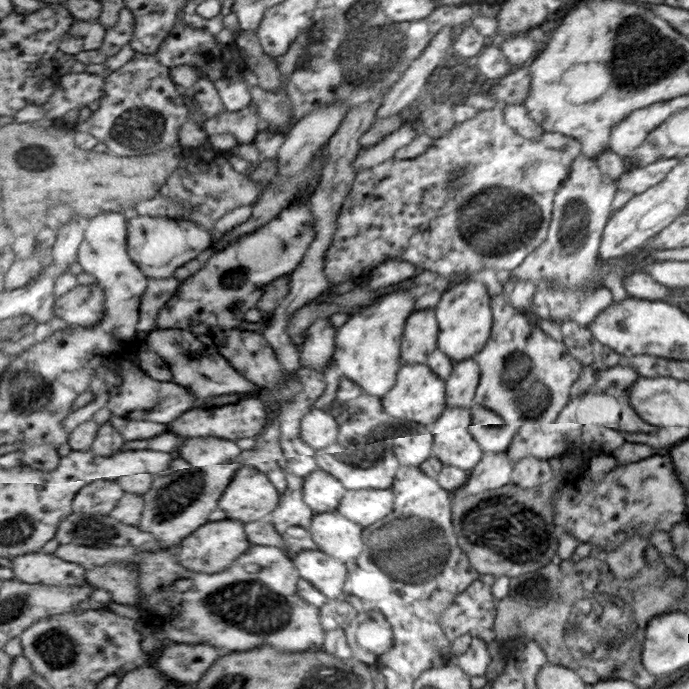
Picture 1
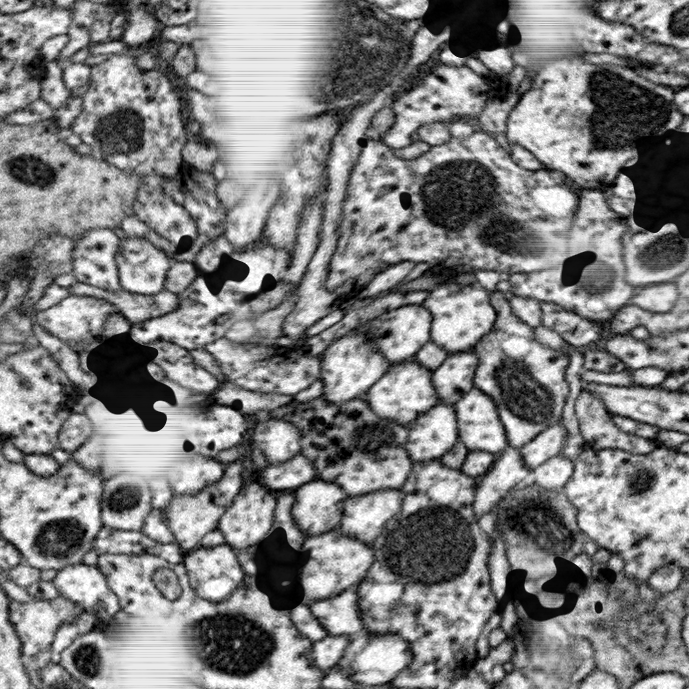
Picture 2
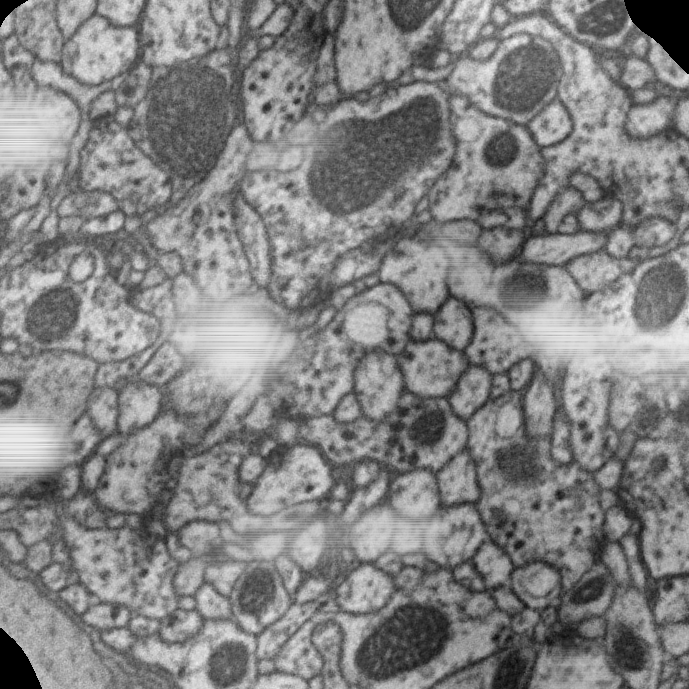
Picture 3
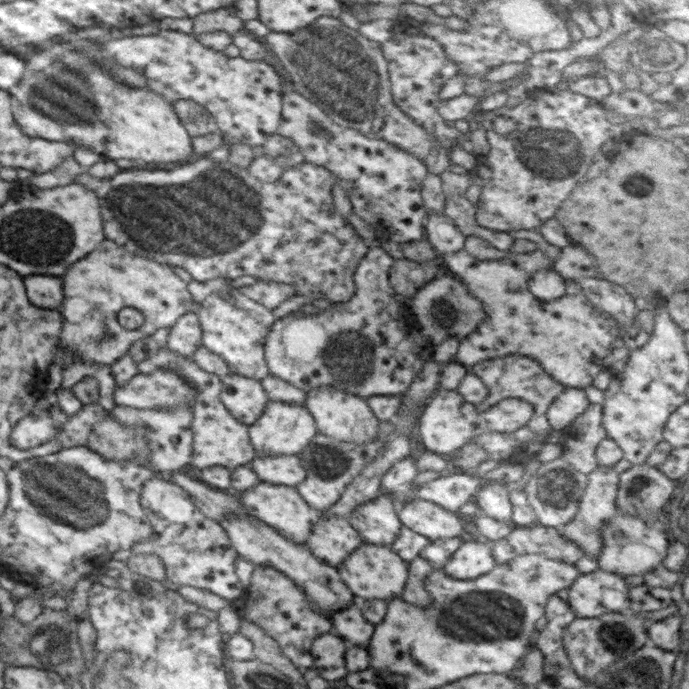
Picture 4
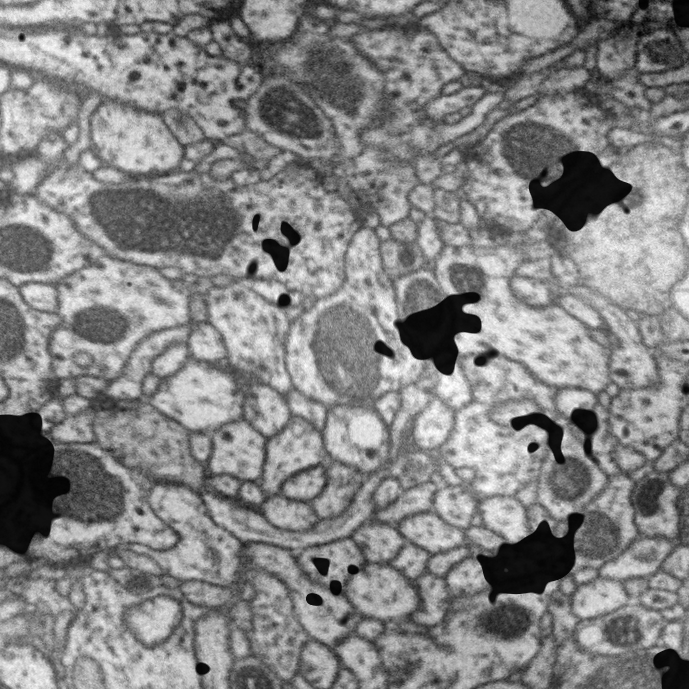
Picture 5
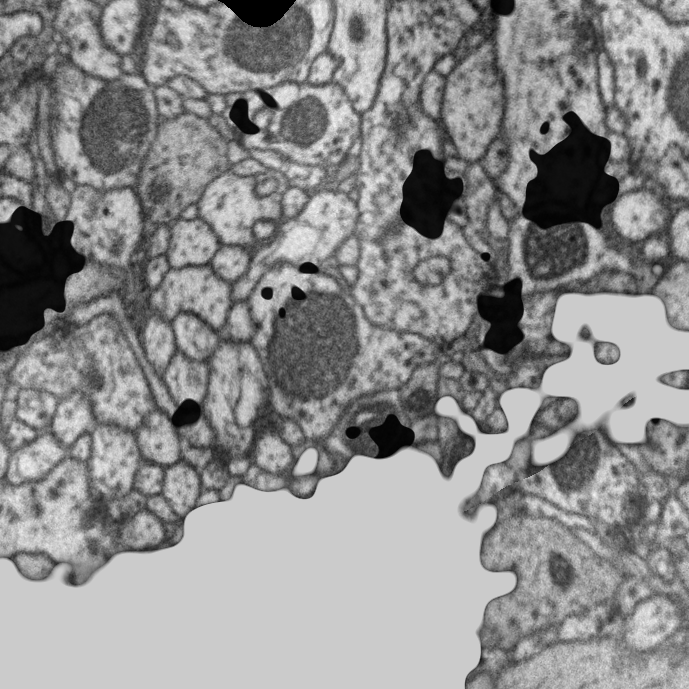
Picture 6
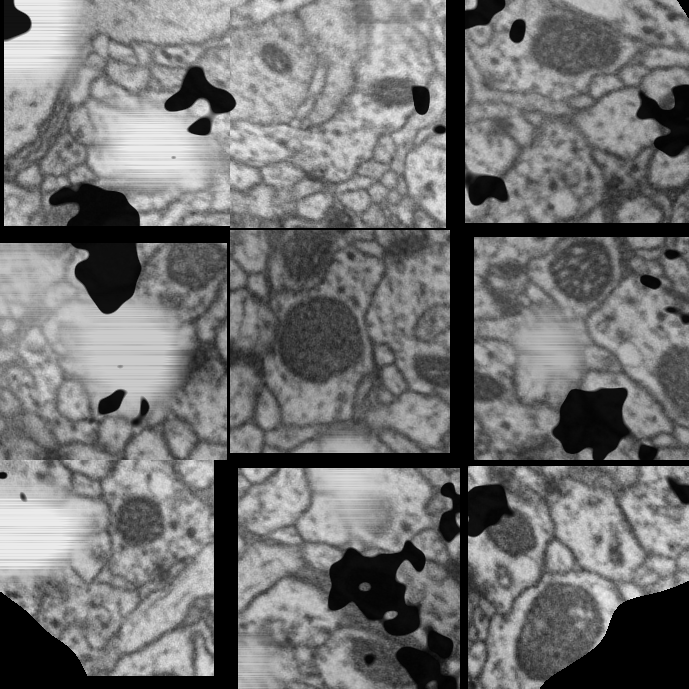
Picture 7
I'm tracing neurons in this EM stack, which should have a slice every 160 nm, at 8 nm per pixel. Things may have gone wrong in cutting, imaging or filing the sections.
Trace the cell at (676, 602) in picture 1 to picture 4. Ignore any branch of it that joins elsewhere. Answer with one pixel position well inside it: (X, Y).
(50, 640)

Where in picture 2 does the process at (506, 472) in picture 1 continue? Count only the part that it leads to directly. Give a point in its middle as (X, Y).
(510, 469)

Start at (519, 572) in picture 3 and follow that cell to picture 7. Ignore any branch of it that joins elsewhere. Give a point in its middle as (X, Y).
(88, 558)

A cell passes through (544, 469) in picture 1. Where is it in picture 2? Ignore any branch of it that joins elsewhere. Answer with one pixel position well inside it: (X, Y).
(553, 475)

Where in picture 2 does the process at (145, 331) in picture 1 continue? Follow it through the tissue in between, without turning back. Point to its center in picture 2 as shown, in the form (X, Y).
(134, 307)

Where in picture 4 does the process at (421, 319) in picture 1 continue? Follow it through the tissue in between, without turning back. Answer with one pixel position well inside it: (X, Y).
(367, 347)

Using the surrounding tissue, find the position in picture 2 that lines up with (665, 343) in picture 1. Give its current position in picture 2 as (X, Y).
(679, 357)

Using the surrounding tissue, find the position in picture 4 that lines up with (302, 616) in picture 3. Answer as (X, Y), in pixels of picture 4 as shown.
(539, 539)

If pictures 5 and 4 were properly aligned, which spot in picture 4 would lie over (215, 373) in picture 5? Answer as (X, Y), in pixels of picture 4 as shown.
(192, 370)

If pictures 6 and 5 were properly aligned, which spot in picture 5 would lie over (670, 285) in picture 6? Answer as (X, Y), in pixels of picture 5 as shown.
(355, 0)

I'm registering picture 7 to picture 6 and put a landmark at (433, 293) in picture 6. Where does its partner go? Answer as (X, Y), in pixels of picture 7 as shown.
(427, 301)

